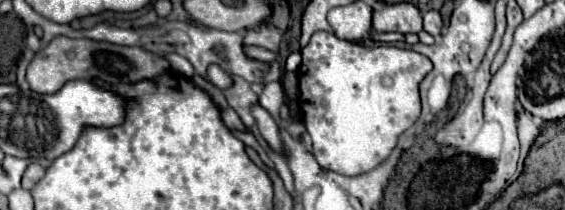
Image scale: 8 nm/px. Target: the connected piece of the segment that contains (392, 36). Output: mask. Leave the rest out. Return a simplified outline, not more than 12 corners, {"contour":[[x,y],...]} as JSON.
{"contour":[[373,32],[371,38],[387,44],[405,41],[397,32]]}

